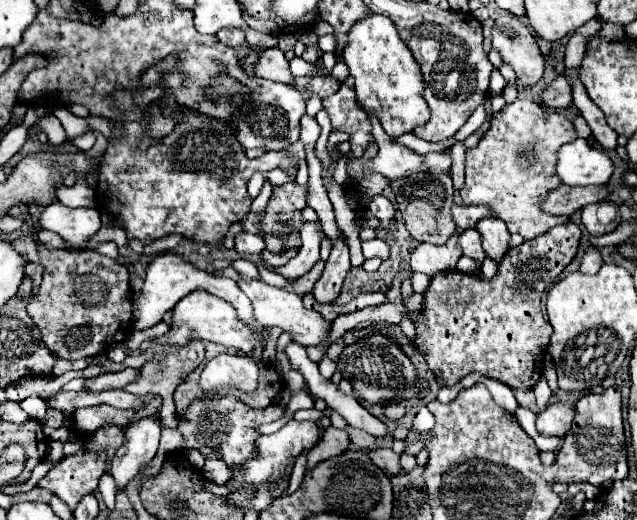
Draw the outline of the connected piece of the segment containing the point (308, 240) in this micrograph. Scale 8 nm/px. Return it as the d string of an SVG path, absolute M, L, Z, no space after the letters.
M306 222L302 226L302 248L300 252L288 260L284 266L270 268L270 272L276 272L284 278L300 278L302 274L310 272L312 266L320 260L320 222Z

